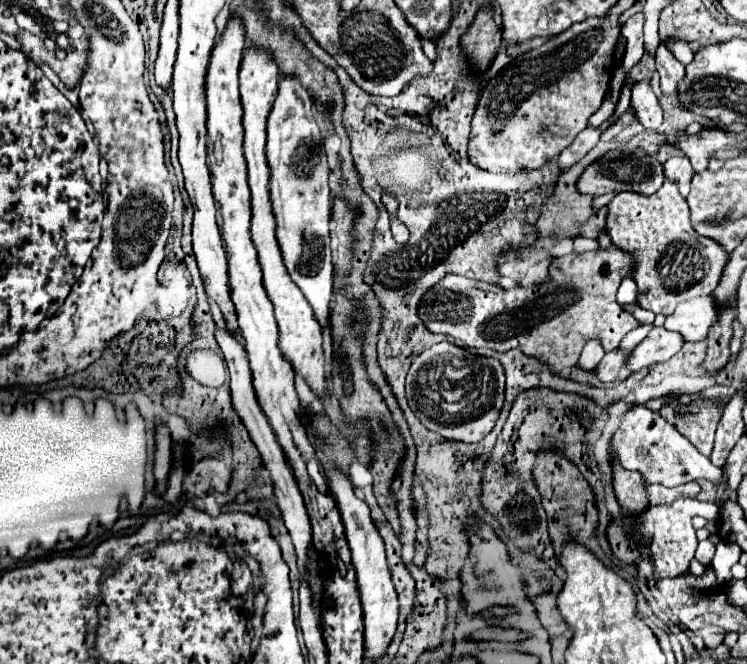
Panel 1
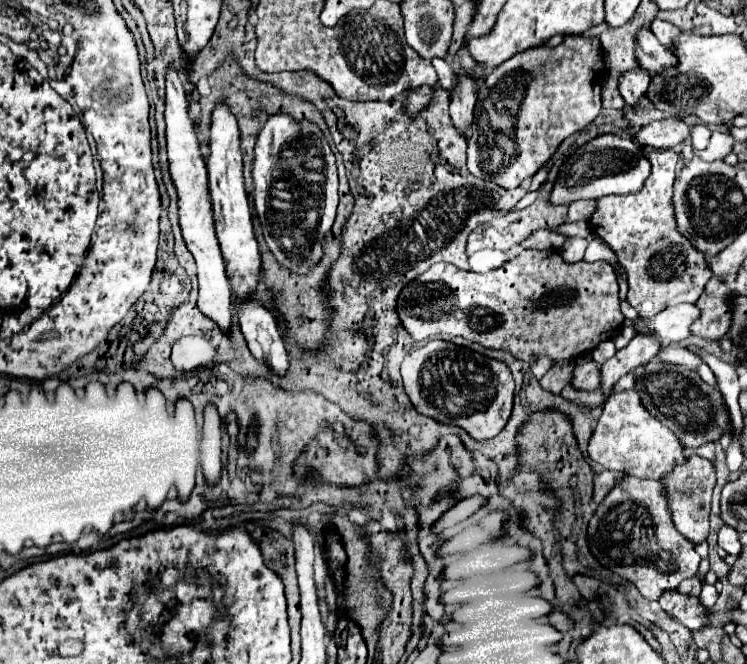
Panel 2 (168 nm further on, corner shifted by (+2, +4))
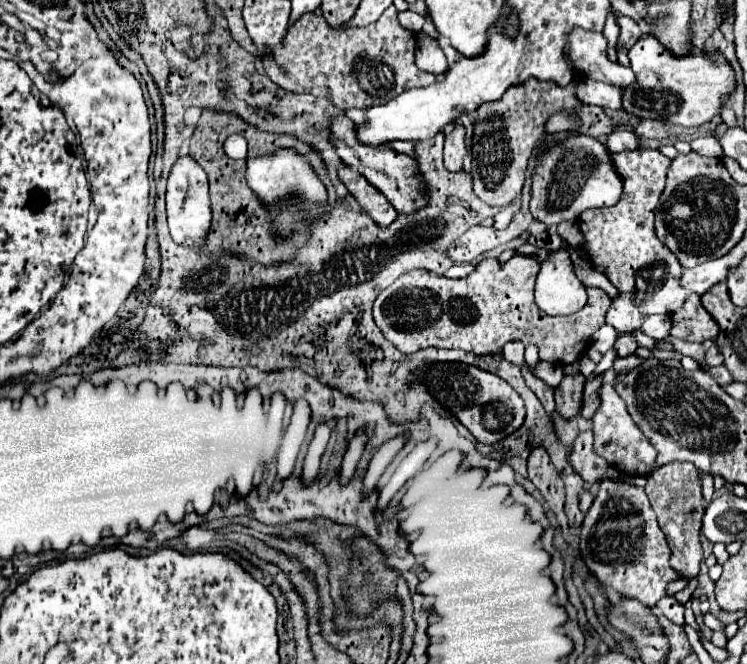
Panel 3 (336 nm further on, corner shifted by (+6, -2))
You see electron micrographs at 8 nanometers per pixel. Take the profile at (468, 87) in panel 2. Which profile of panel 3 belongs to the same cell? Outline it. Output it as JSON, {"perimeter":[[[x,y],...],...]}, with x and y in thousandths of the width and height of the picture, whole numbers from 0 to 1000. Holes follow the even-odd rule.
{"perimeter":[[[608,184],[605,196],[597,202],[597,211],[594,211],[594,247],[605,259],[618,256],[618,238],[624,232],[621,208],[624,208],[621,187]]]}

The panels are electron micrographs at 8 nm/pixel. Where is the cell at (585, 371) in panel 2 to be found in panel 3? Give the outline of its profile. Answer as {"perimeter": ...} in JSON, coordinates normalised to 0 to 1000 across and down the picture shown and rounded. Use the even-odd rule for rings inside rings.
{"perimeter":[[[758,563],[750,581],[744,584],[744,617],[755,630],[766,630],[776,623],[782,578],[784,569],[779,563]]]}

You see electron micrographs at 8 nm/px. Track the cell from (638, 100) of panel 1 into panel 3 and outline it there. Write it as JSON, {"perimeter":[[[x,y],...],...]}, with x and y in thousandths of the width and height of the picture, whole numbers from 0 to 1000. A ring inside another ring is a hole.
{"perimeter":[[[768,42],[755,75],[763,81],[766,96],[793,120],[822,127],[830,136],[849,123],[849,108],[843,102],[811,84],[811,57],[806,57],[803,48]]]}

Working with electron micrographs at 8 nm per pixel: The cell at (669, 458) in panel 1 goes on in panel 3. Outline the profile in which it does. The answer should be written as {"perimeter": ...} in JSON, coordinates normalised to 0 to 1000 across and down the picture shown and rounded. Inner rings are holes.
{"perimeter":[[[809,575],[806,587],[806,611],[801,614],[801,620],[795,623],[793,636],[795,636],[795,681],[801,687],[806,687],[817,702],[825,702],[833,711],[841,711],[846,717],[865,717],[878,705],[878,687],[881,678],[876,678],[876,669],[870,666],[870,660],[865,660],[859,654],[859,648],[854,648],[851,636],[843,630],[833,599],[827,596],[827,590],[822,587],[822,578]]]}

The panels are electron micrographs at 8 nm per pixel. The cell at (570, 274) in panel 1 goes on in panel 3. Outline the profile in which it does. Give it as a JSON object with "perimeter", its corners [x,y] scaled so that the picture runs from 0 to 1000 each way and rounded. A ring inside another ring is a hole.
{"perimeter":[[[688,386],[675,398],[669,398],[667,389],[651,389],[637,401],[637,407],[629,416],[616,422],[586,416],[573,407],[552,407],[549,413],[541,413],[525,431],[519,431],[506,443],[501,455],[503,491],[527,521],[533,521],[533,527],[544,533],[560,530],[573,521],[616,524],[635,533],[669,533],[675,527],[675,518],[693,512],[701,521],[718,518],[723,527],[723,542],[728,545],[744,551],[760,551],[776,545],[790,521],[787,515],[793,503],[803,491],[809,491],[811,467],[817,464],[819,452],[811,446],[809,437],[784,431],[787,455],[776,470],[763,476],[734,476],[715,458],[715,422],[720,413],[720,401],[723,401],[720,392],[712,386]]]}

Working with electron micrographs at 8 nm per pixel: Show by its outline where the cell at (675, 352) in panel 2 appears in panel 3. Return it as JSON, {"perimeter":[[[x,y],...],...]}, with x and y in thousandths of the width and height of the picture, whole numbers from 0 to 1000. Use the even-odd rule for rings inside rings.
{"perimeter":[[[846,533],[835,539],[826,536],[822,542],[821,556],[823,557],[825,562],[833,559],[842,560],[859,545],[861,542],[854,539],[850,533]]]}

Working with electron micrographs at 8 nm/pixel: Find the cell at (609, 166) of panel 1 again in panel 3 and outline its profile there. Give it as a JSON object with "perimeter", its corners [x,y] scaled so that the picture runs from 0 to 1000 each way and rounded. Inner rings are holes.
{"perimeter":[[[763,205],[758,214],[731,226],[723,247],[715,256],[710,319],[718,331],[736,337],[750,337],[755,331],[771,331],[787,313],[822,310],[833,295],[833,265],[822,256],[817,244],[817,229],[811,220],[793,205]]]}

